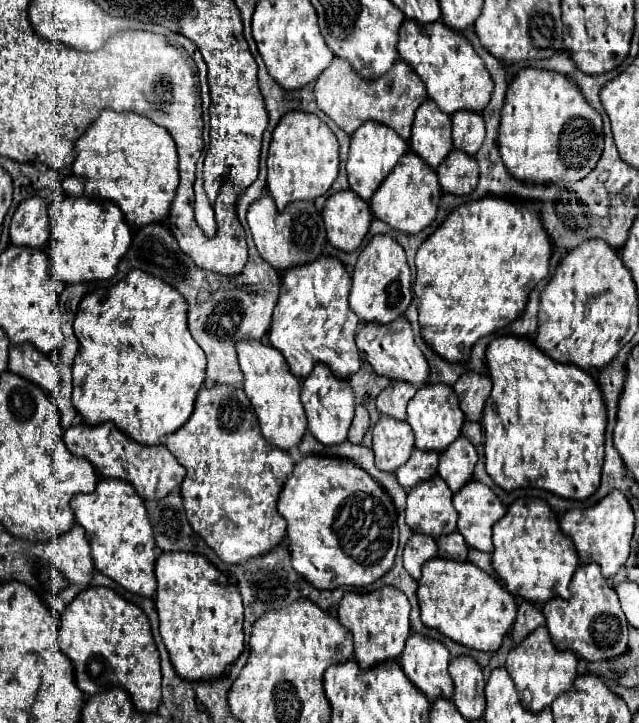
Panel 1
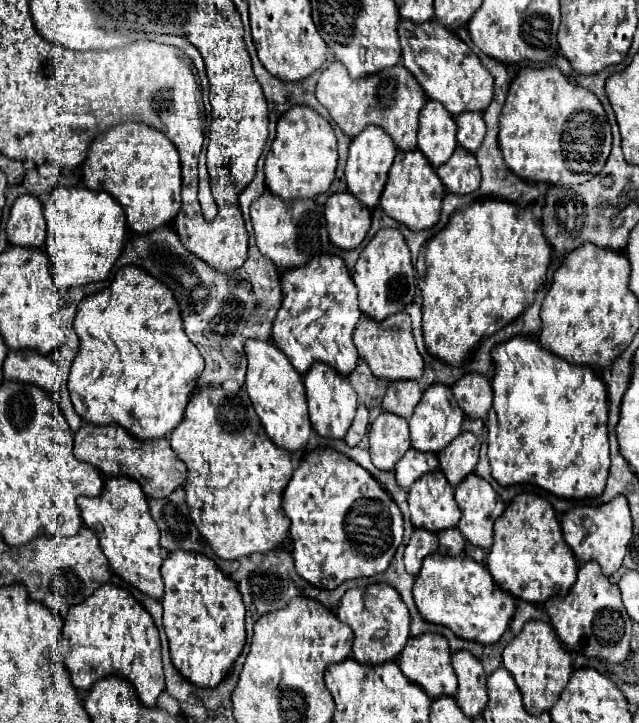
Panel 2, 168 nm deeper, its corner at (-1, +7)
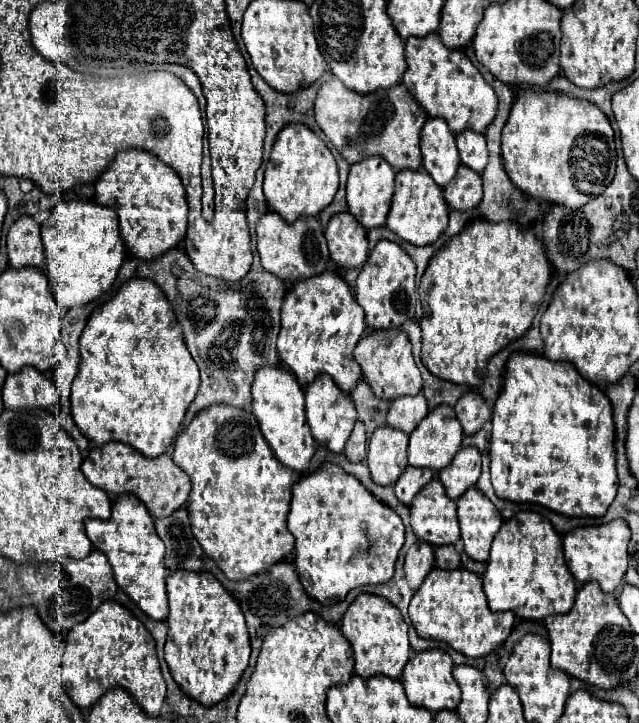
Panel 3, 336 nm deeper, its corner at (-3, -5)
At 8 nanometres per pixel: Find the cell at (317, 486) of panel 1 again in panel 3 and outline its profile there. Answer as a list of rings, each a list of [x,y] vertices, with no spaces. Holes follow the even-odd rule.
[[[330,462],[292,486],[288,530],[296,538],[294,562],[300,582],[306,594],[320,604],[340,602],[356,586],[388,582],[404,544],[400,516]]]

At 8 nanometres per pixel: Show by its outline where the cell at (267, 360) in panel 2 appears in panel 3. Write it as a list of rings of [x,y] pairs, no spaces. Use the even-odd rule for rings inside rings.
[[[260,368],[252,384],[252,408],[260,430],[274,456],[288,468],[304,472],[314,456],[316,444],[304,416],[304,390],[286,368]]]

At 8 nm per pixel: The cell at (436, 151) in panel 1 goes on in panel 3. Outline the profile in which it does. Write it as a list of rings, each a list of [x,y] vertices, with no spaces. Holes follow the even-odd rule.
[[[428,118],[420,134],[420,148],[424,156],[422,166],[432,176],[432,180],[444,188],[456,176],[460,166],[456,138],[450,128],[446,128],[444,120]]]

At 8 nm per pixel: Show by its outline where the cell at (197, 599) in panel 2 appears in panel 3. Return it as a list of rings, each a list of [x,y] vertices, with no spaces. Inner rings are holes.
[[[176,570],[168,578],[168,600],[170,600],[170,614],[168,614],[168,640],[166,640],[166,662],[168,668],[184,690],[186,696],[200,702],[202,706],[214,706],[224,700],[244,674],[250,658],[250,636],[246,630],[244,614],[232,594],[210,574],[206,572],[190,572],[190,570]]]

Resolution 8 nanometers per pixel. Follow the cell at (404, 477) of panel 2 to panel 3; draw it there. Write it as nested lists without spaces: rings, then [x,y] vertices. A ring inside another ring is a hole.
[[[408,466],[402,476],[396,480],[394,484],[394,490],[396,490],[396,498],[402,502],[402,504],[410,504],[412,498],[432,480],[434,472],[430,472],[428,468],[414,468],[414,466]]]

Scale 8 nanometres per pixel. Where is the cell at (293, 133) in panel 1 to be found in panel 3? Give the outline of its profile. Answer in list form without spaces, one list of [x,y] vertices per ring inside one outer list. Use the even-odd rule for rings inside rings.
[[[288,124],[280,130],[264,172],[264,196],[270,208],[294,222],[300,216],[318,216],[338,190],[338,168],[326,144],[304,124]]]

